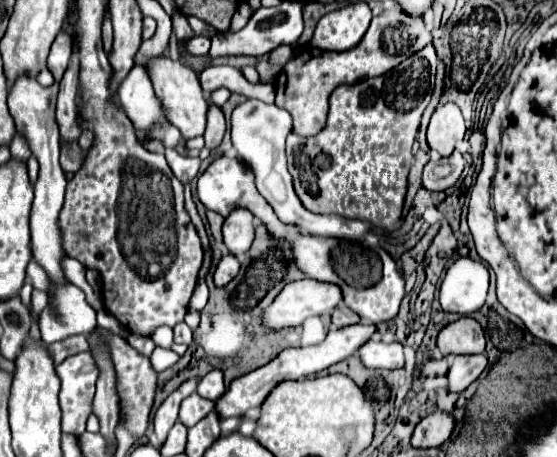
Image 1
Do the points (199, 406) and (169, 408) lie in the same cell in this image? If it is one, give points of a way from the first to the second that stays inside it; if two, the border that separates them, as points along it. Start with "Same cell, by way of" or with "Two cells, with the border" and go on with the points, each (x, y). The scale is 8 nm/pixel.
Two cells, with the border (179, 420), (179, 410), (181, 407), (181, 402), (186, 397), (189, 397), (193, 392), (196, 391)

